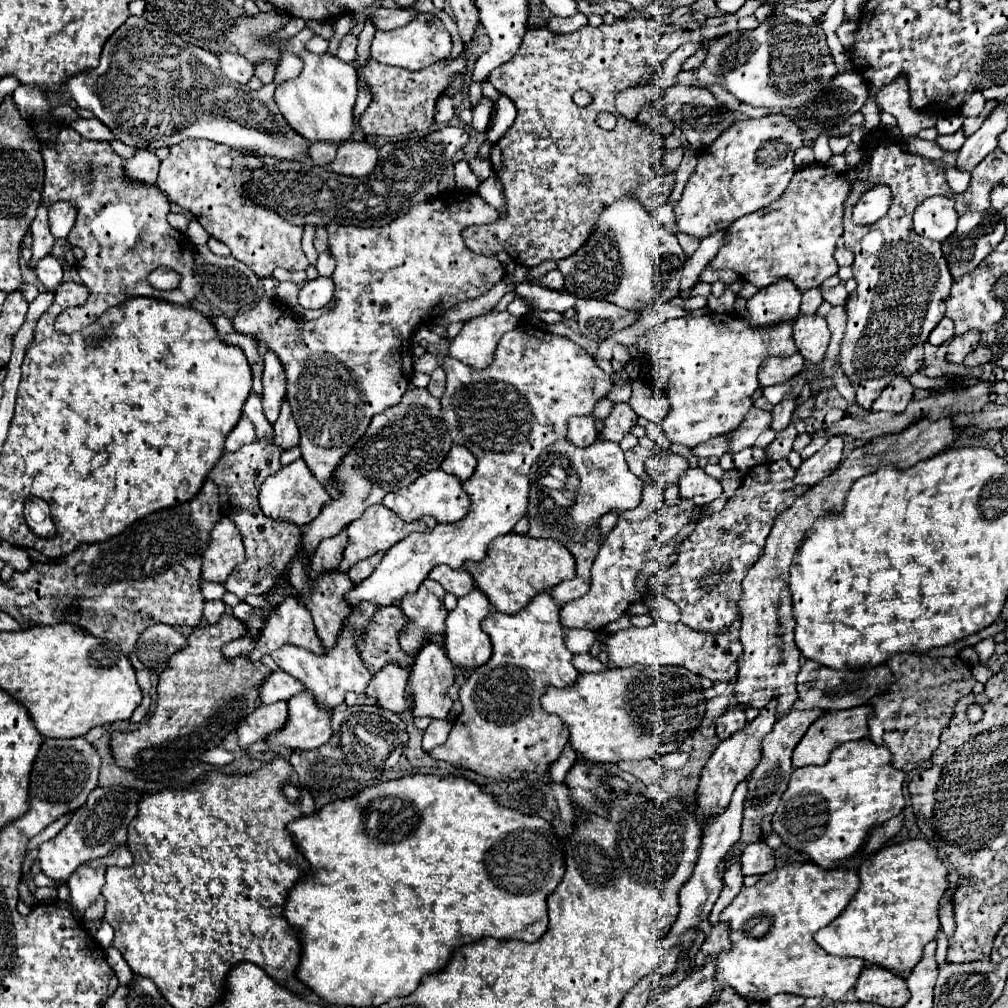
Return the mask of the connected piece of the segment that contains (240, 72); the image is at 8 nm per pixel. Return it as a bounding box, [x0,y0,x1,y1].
[219,52,253,84]

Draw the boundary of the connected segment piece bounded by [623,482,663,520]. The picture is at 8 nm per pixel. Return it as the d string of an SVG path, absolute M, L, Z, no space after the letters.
M645 482L641 504L629 512L623 512L623 514L627 516L627 520L643 520L645 516L649 516L651 512L655 512L661 506L663 506L663 492L659 488L655 488L653 482Z

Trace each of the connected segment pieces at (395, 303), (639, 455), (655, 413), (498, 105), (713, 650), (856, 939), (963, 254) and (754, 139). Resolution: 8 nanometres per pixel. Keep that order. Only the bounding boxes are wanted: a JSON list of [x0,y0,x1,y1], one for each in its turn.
[[233,192,505,500],[625,444,649,480],[629,382,667,424],[487,94,517,144],[607,620,743,682],[815,838,947,974],[943,212,1005,280],[673,114,803,240]]

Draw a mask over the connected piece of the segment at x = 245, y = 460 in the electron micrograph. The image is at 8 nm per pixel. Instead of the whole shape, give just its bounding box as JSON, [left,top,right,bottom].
[209,440,301,600]

